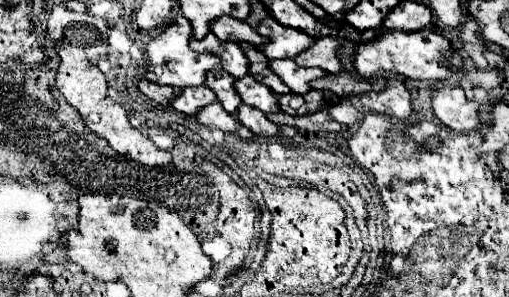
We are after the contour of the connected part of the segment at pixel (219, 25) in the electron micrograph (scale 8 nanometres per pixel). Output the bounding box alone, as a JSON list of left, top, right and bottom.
[210,17,266,45]

